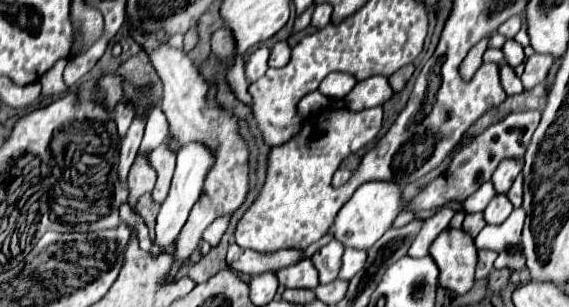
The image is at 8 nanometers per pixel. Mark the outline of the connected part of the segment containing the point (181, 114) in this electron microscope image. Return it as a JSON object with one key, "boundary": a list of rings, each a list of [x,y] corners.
{"boundary":[[[126,25],[126,29],[128,29],[128,35],[146,51],[154,71],[158,73],[158,77],[164,83],[164,97],[162,97],[160,109],[162,109],[162,113],[168,119],[168,137],[166,137],[168,147],[176,153],[188,141],[198,141],[204,147],[208,147],[214,153],[214,157],[216,157],[212,169],[208,171],[208,175],[204,179],[202,195],[196,201],[196,205],[192,207],[188,223],[182,227],[182,231],[180,231],[180,235],[176,239],[176,249],[172,253],[174,265],[166,273],[166,283],[172,283],[176,273],[184,265],[184,261],[200,245],[204,229],[214,219],[224,217],[224,215],[232,215],[246,201],[248,179],[250,179],[250,161],[248,161],[250,151],[248,151],[242,135],[238,133],[236,115],[226,111],[216,101],[208,101],[208,83],[202,79],[198,67],[180,49],[172,49],[168,45],[168,37],[166,37],[164,31],[144,33],[144,31],[138,31],[132,25]]]}

